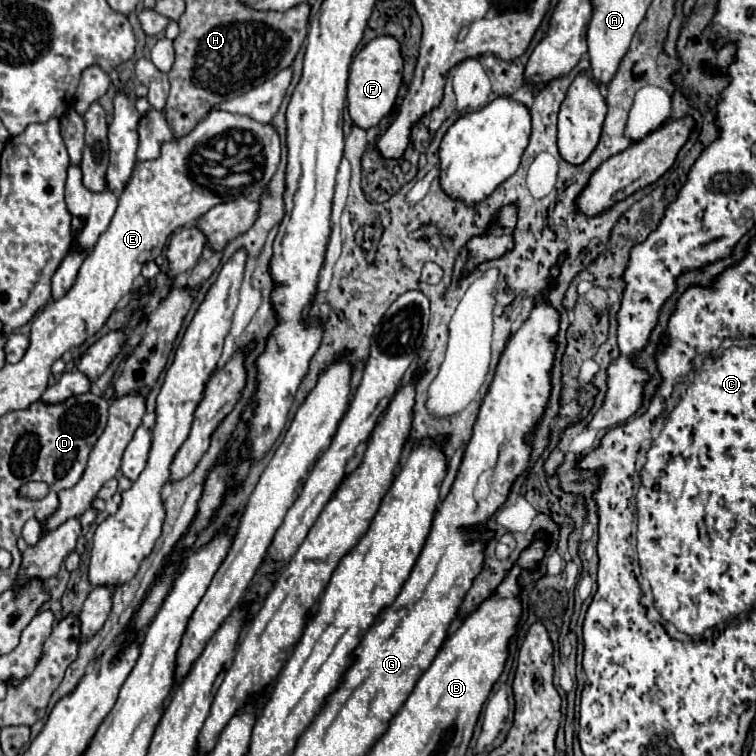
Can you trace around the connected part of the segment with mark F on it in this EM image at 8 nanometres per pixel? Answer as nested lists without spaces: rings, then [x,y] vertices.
[[[382,35],[372,39],[352,61],[348,79],[348,111],[354,125],[370,129],[388,117],[394,109],[398,91],[402,87],[404,59],[400,53],[400,43],[392,35]]]

